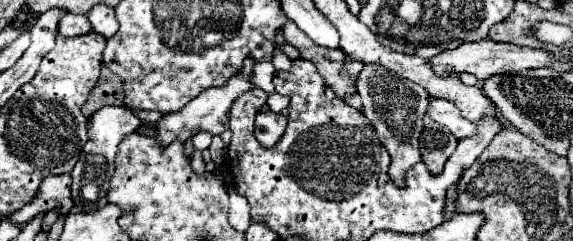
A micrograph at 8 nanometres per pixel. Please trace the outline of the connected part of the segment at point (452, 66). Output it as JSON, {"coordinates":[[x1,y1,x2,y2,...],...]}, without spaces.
{"coordinates":[[489,38,479,40,479,42,467,42,455,50,445,50,437,56,433,56,429,60,429,66,433,68,435,74,473,74,477,80,487,80,493,74,505,74,505,72,519,72,523,68,543,68,549,66,553,62,553,58,543,52,543,50,531,50,531,48,521,48,521,46,513,46,513,44,501,44,501,42,493,42]]}

